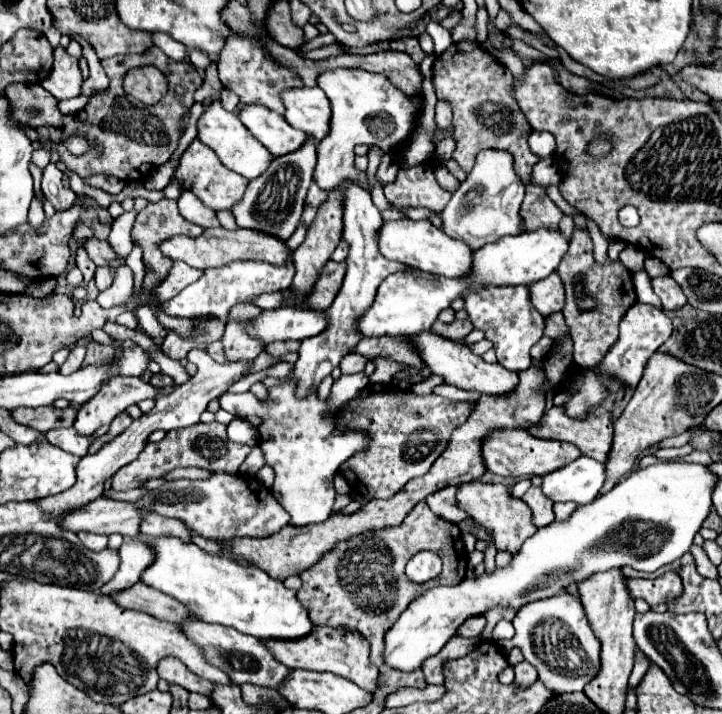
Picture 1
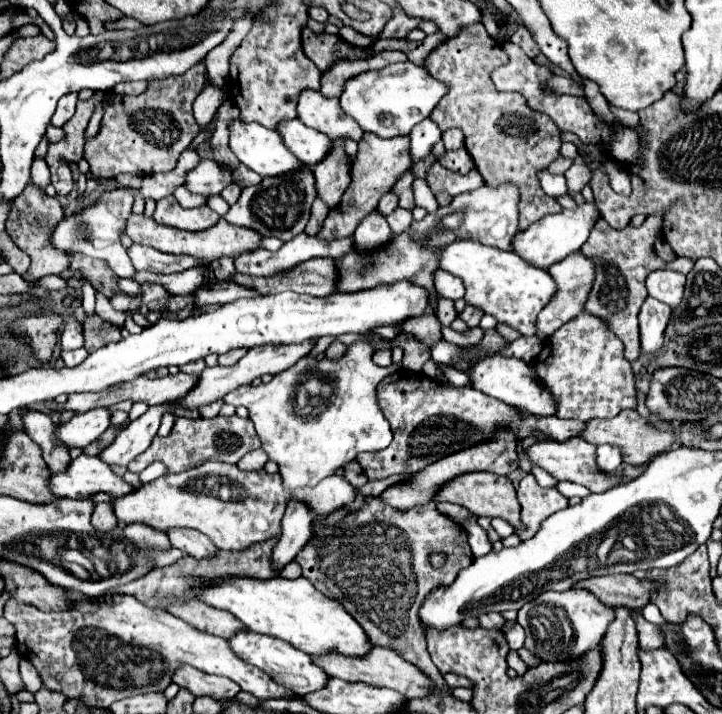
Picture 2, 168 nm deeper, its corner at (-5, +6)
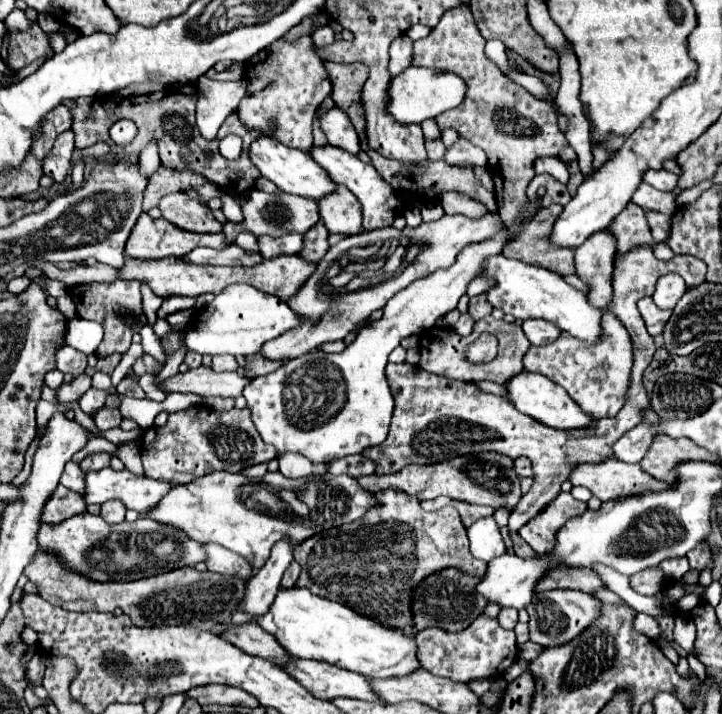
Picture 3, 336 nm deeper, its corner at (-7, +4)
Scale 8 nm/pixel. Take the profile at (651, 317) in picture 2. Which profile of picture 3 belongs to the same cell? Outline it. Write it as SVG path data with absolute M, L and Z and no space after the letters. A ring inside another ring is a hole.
M643 298L637 302L637 308L645 320L645 326L647 326L647 332L655 338L663 332L663 326L665 326L665 320L671 316L671 310L663 310L659 308L651 298Z

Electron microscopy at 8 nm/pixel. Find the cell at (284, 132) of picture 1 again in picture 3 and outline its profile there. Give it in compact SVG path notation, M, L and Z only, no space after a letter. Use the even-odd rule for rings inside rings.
M325 144L325 146L311 146L309 154L331 176L333 182L345 184L359 198L359 202L363 206L363 228L365 230L375 230L375 228L391 226L393 218L403 212L403 198L401 198L401 194L397 194L381 178L381 174L371 164L361 162L355 154L351 154L347 150L341 150L337 146L329 146L329 144Z

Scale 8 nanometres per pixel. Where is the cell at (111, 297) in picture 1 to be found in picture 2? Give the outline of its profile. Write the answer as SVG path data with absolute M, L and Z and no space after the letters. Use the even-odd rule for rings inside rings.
M117 188L111 192L105 192L95 204L83 208L77 214L65 216L57 228L51 234L53 248L61 248L67 254L79 252L91 258L105 258L107 266L119 276L119 278L133 278L135 268L127 256L127 250L121 246L121 234L125 232L125 220L131 214L133 206L133 194L125 188Z

